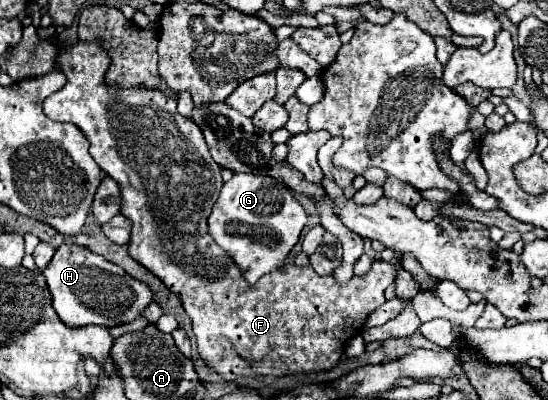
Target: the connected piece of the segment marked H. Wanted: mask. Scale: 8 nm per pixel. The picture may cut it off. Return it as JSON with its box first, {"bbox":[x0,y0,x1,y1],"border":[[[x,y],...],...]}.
{"bbox":[42,243,152,327],"border":[[[76,243],[60,245],[48,267],[42,269],[42,275],[46,277],[54,311],[70,327],[122,325],[142,315],[142,309],[152,303],[152,293],[146,285],[134,281],[134,277],[130,277],[118,265],[90,253],[88,249],[82,249]]]}

